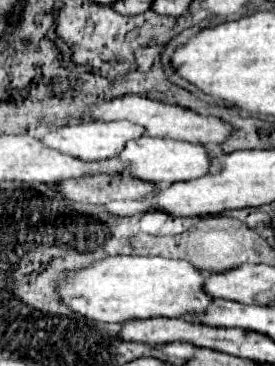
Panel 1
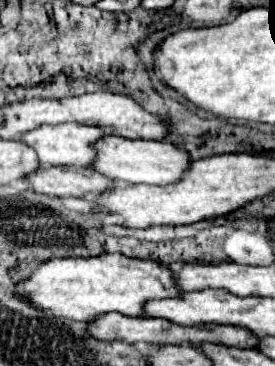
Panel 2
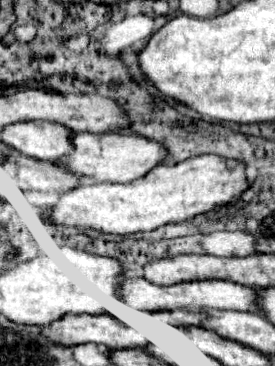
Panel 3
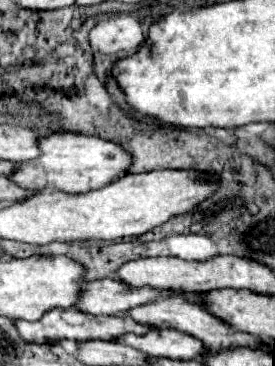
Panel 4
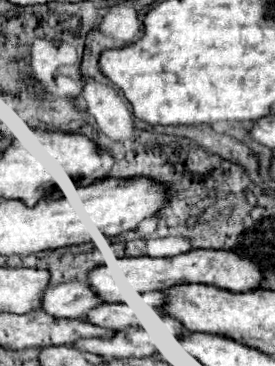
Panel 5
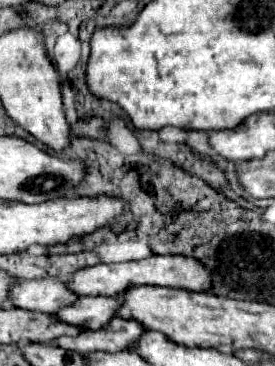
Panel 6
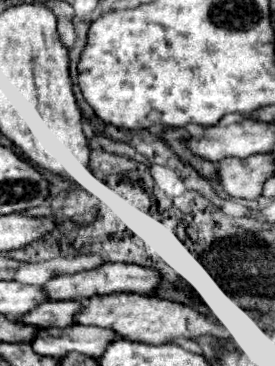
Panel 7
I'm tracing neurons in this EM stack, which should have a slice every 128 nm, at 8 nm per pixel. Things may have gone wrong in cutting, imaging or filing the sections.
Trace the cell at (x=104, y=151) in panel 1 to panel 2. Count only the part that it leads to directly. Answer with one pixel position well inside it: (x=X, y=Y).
(x=65, y=144)

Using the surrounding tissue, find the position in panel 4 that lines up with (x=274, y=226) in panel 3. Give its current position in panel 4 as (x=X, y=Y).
(x=267, y=232)

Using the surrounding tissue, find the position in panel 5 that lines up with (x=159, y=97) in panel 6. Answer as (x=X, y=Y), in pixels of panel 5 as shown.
(x=164, y=93)

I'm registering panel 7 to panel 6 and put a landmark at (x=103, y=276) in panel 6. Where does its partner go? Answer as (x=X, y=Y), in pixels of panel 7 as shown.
(x=99, y=280)

